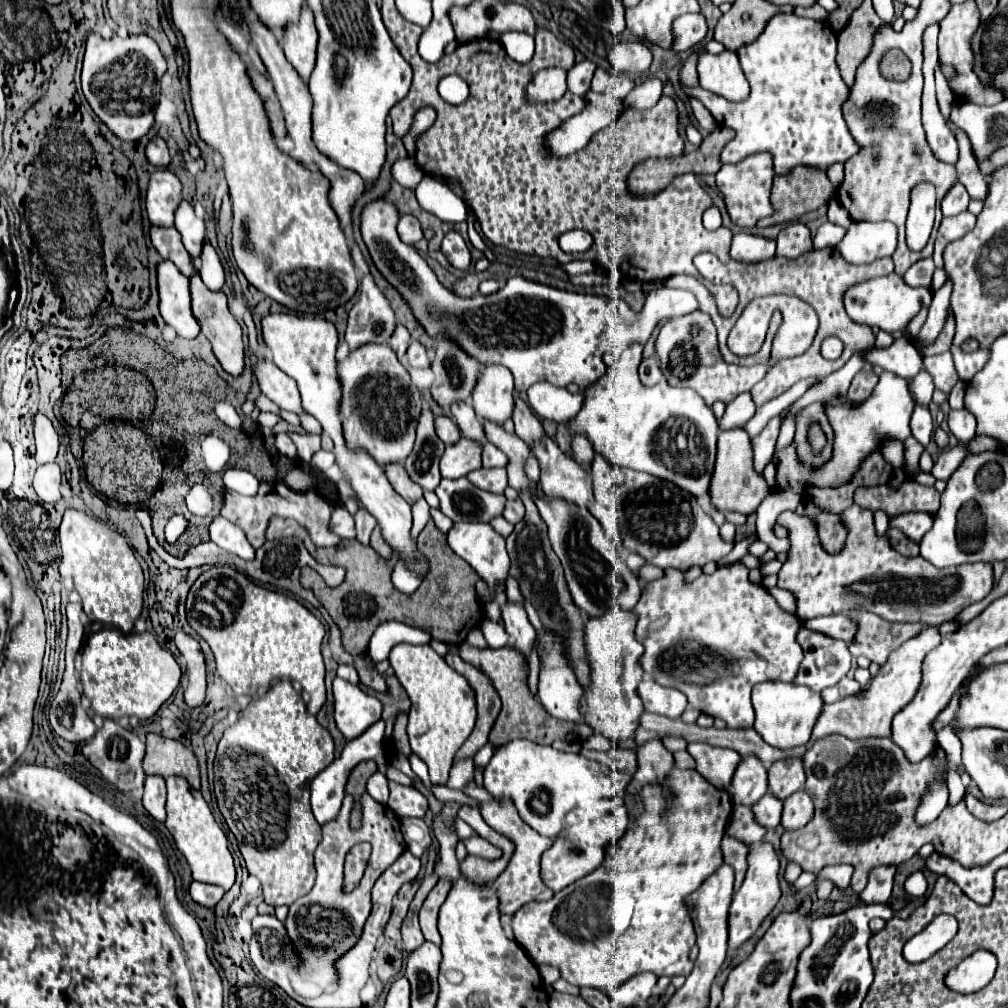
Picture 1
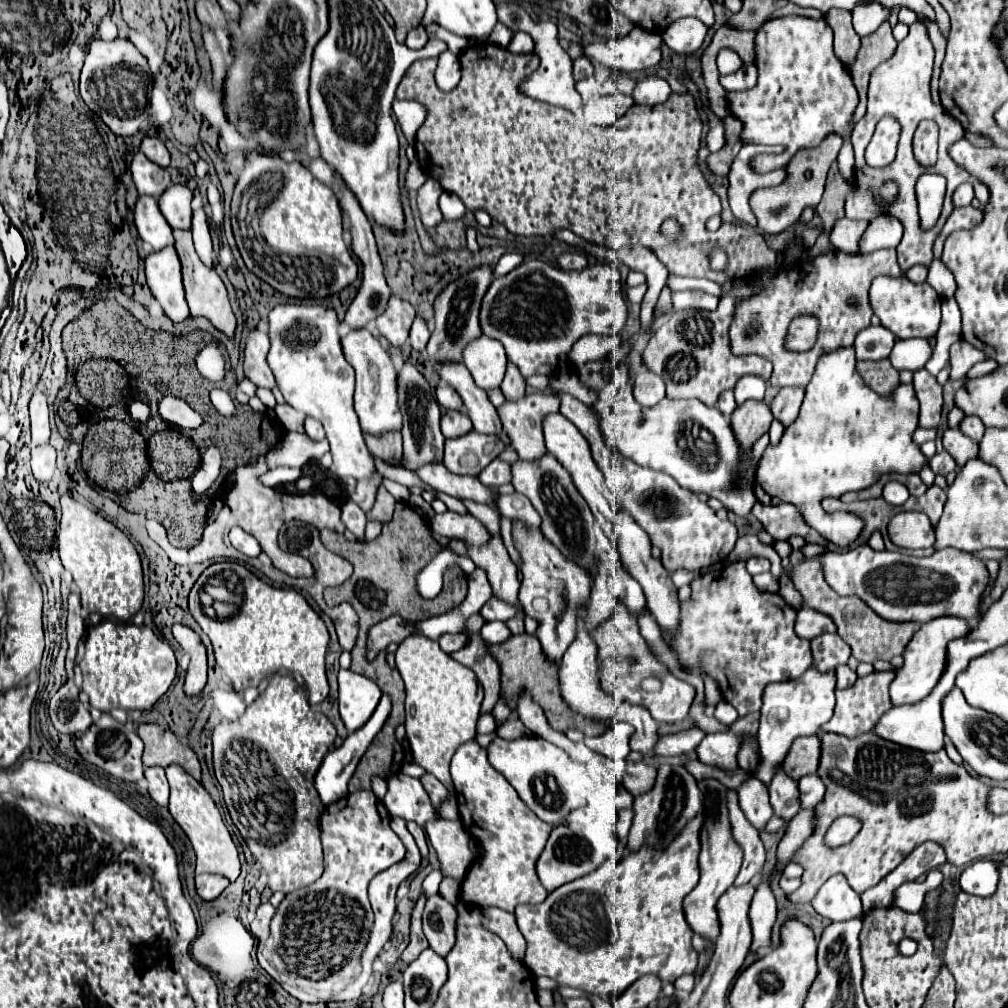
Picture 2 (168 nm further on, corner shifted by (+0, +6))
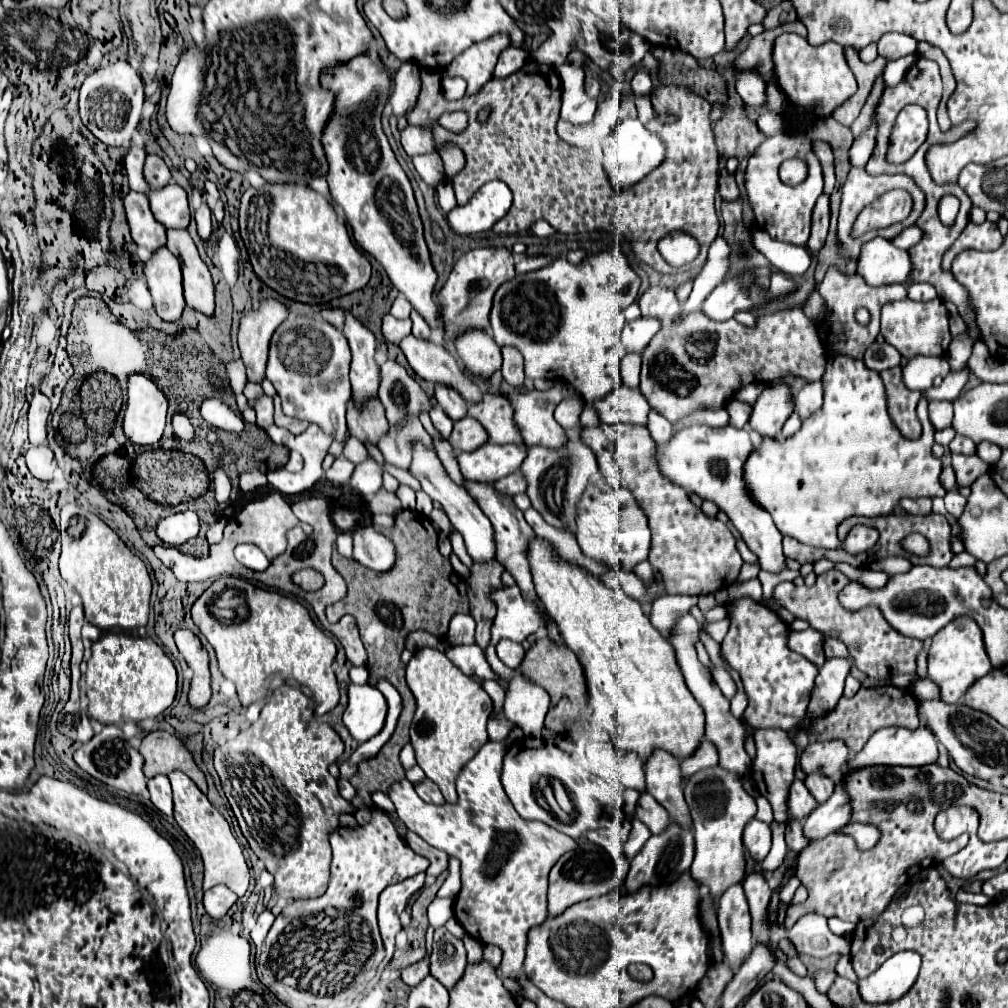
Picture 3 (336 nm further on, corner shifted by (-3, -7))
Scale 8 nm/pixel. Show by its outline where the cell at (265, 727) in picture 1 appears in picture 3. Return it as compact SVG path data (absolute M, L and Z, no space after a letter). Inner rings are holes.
M278 686L266 700L260 718L240 732L232 742L226 742L214 752L214 768L222 780L222 790L234 810L242 834L246 836L252 852L266 864L274 876L274 890L284 900L318 898L328 888L330 878L330 830L338 826L342 814L354 814L348 800L338 796L336 780L330 776L328 766L344 752L340 736L324 722L314 718L314 700L306 698L298 688Z

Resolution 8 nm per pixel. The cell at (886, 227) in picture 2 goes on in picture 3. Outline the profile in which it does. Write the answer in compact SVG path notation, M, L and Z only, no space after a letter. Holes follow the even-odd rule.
M908 226L908 228L904 228L898 236L894 236L890 242L892 242L896 248L908 250L908 248L914 246L920 238L922 238L922 232L918 232L918 226Z

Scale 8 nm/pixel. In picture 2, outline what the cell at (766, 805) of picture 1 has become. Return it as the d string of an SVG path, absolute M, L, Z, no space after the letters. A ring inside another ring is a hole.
M777 771L771 785L769 785L769 801L773 805L773 811L777 817L783 817L789 821L799 813L799 785L795 779L785 775L783 771Z

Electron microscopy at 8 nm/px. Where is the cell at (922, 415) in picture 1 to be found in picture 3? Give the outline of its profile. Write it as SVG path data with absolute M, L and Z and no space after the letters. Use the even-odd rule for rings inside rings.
M950 400L930 402L930 422L936 430L950 426L950 422L952 422L952 402Z

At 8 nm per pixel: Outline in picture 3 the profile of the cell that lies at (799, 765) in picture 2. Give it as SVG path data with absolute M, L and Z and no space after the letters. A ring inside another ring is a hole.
M840 740L826 744L810 744L800 756L800 768L804 774L824 774L834 782L842 774L842 766L848 760L848 748Z

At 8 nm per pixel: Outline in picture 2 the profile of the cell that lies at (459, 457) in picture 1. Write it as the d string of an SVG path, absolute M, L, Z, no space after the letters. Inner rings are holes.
M469 431L463 437L445 439L445 467L457 475L479 475L505 449L497 435Z

